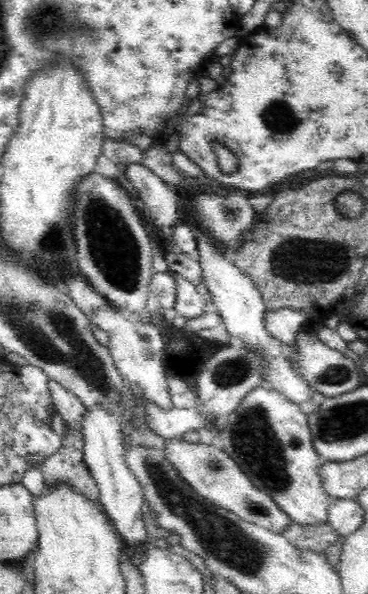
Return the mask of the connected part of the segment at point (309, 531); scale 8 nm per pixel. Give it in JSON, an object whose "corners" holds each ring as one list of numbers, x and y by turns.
{"corners":[[329,521,313,525,288,524,282,535,296,547,316,553,326,553,332,544,341,540]]}

